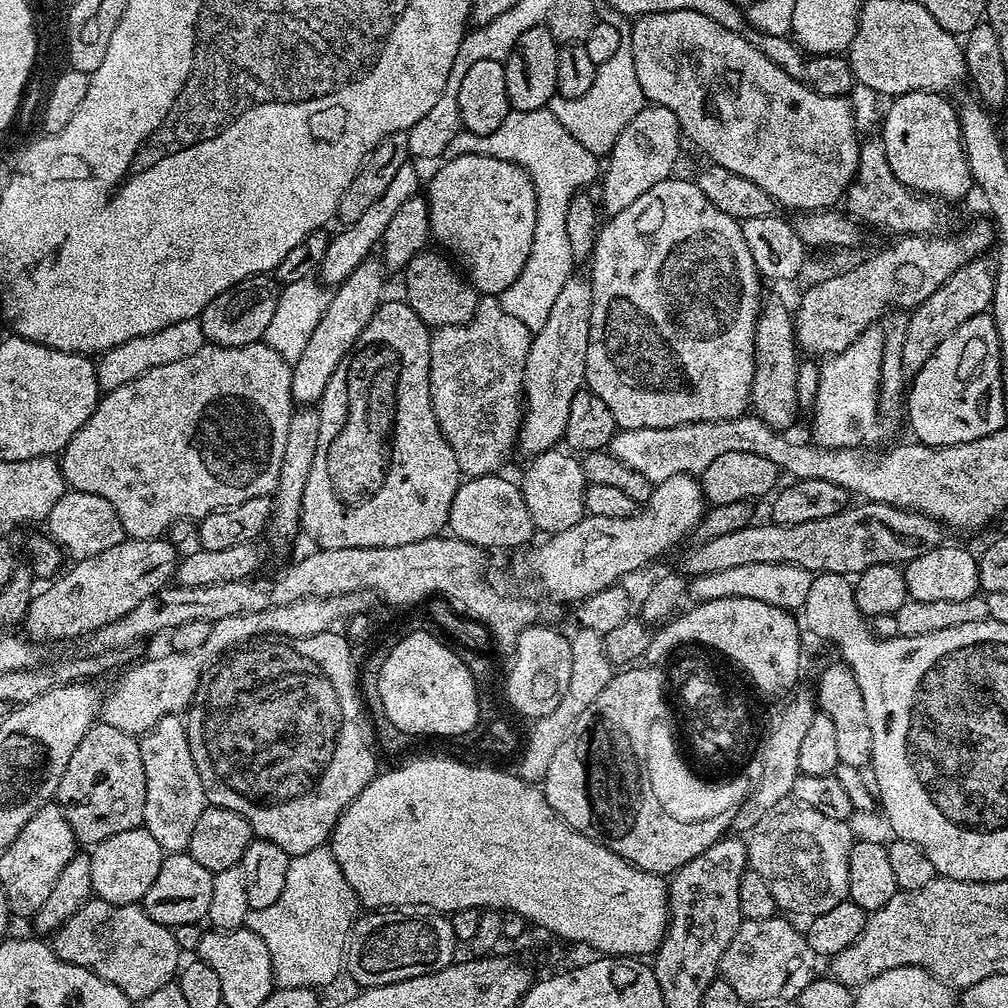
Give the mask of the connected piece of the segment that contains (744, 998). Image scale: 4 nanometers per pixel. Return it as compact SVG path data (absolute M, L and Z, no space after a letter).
M780 914L761 920L741 919L740 928L730 946L726 946L719 975L734 986L734 994L745 1005L760 1004L763 1000L795 1001L817 975L816 952L810 950L807 935L788 920L791 919Z

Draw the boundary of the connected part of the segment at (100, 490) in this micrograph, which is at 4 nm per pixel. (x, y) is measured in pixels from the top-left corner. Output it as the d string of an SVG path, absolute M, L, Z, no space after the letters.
M206 342L198 350L194 350L190 358L178 358L178 362L166 362L166 366L154 366L154 370L142 374L134 382L126 382L126 386L118 386L118 390L104 392L101 395L88 421L78 430L78 434L74 434L74 438L70 438L70 442L59 457L65 485L78 492L98 494L106 498L106 502L114 506L125 533L133 540L158 540L183 520L199 522L212 512L238 506L242 502L250 502L250 498L272 496L278 486L278 478L282 474L286 430L290 430L290 418L294 411L290 390L291 377L292 365L282 358L282 354L278 354L263 342L237 348Z

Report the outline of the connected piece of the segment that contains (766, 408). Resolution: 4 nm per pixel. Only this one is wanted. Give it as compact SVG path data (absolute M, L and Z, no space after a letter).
M765 299L762 304L762 315L756 326L756 361L750 404L755 416L775 432L787 433L788 427L802 413L796 383L801 361L793 313L790 308L788 312L787 306L782 301Z

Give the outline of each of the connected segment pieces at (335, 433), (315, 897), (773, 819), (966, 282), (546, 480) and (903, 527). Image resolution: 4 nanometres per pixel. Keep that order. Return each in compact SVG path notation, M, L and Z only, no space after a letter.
M385 299L380 309L370 318L366 330L354 342L354 346L338 362L338 370L330 378L326 390L318 405L320 425L318 426L318 454L314 454L314 466L310 466L310 478L306 481L306 490L300 503L299 527L308 531L313 545L322 548L385 548L386 546L406 546L410 542L425 540L431 536L439 536L448 527L450 502L454 502L454 494L462 483L462 473L458 466L458 458L454 458L454 450L446 442L440 424L434 418L432 399L430 398L430 329L428 325L414 314L414 310L403 299Z
M327 847L315 848L306 854L289 859L286 886L282 886L278 902L266 906L266 910L249 908L244 919L244 927L258 934L262 942L266 942L266 950L270 950L276 988L323 990L327 984L335 982L336 975L345 967L348 935L352 933L352 924L356 921L361 908L360 901L357 900L350 882L346 882L346 874L342 874L332 851Z
M791 798L778 802L778 806L762 814L761 820L746 836L748 863L751 871L766 878L766 886L770 886L770 894L774 894L774 902L781 913L797 912L798 915L804 916L803 918L811 918L826 914L826 910L848 899L850 852L854 843L852 826L847 820L826 818L826 814Z
M981 258L972 260L966 266L962 266L950 277L926 302L911 309L906 326L906 342L902 342L902 370L905 377L915 376L922 366L926 366L926 358L962 326L962 322L970 322L970 318L985 315L991 309L992 295L996 285L996 273L991 263Z
M553 450L539 452L527 462L528 469L518 483L522 498L526 498L526 510L530 510L530 518L541 533L555 534L562 530L570 530L577 522L584 519L584 499L589 485L584 476L583 463L571 451Z
M860 502L857 508L849 506L830 518L818 518L818 522L753 522L744 529L711 539L705 545L689 547L682 572L685 577L695 578L702 574L718 574L718 570L731 570L733 566L770 562L794 564L813 574L833 572L848 576L879 564L903 566L909 560L941 547L940 532L942 525L921 512L889 504Z

